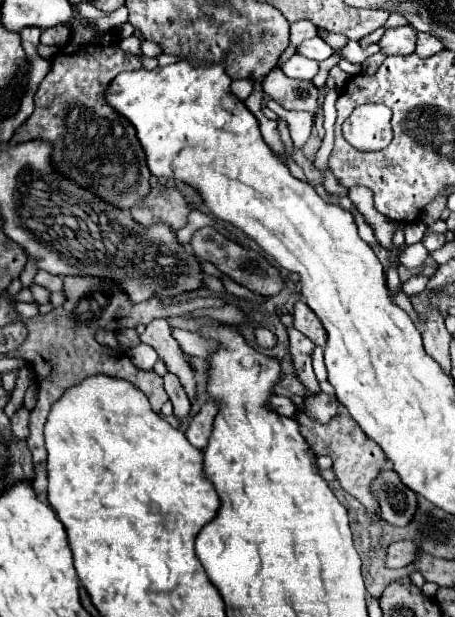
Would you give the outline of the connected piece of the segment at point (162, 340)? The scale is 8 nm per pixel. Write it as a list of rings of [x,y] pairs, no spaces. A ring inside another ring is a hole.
[[[153,319],[153,321],[147,325],[145,333],[141,335],[141,341],[147,343],[147,345],[151,345],[151,347],[155,347],[157,355],[165,361],[167,371],[175,373],[175,375],[181,379],[185,393],[187,393],[189,399],[193,401],[197,381],[195,381],[195,377],[193,377],[193,369],[189,367],[189,363],[187,363],[187,359],[185,359],[185,353],[181,351],[181,347],[175,343],[175,339],[173,339],[173,335],[171,335],[169,323],[167,323],[165,319]]]

